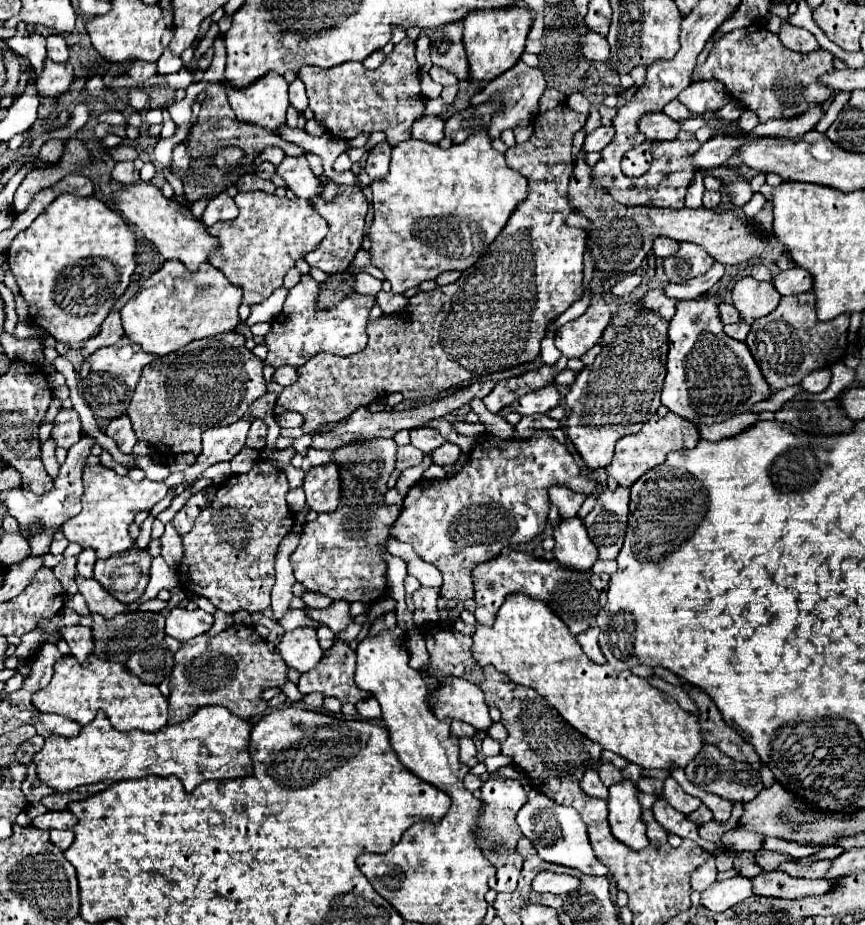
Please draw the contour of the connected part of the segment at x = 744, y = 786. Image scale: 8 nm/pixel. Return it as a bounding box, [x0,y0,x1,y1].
[685,744,763,802]

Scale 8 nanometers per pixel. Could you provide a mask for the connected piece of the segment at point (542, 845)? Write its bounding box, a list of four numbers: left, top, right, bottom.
[517,790,607,876]

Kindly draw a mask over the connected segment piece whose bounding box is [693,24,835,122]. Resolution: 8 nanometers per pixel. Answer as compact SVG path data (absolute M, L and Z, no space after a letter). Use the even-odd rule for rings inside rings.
M751 24L747 28L733 30L715 42L715 48L709 52L705 64L695 68L693 82L719 80L737 102L757 114L759 122L767 122L771 118L801 116L801 112L807 112L815 104L825 104L835 90L821 84L819 78L821 74L833 70L831 52L821 48L811 54L791 52L781 46L777 34L759 24Z

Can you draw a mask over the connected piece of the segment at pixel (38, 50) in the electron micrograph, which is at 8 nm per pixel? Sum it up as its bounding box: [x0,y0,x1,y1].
[7,24,47,81]

